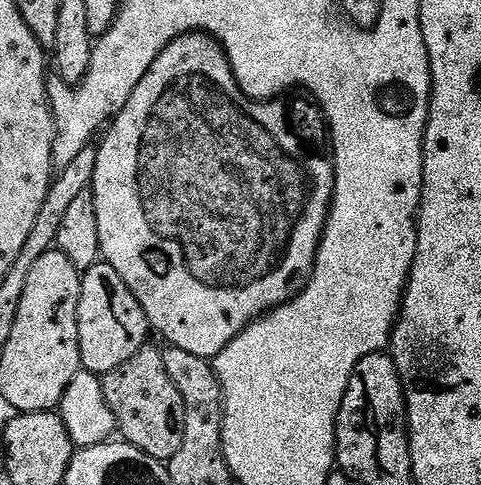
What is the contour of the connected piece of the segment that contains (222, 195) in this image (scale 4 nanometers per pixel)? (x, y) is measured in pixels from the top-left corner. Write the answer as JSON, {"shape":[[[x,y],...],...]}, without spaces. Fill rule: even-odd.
{"shape":[[[205,32],[180,34],[176,40],[172,40],[172,44],[168,44],[168,48],[164,48],[164,52],[160,52],[160,56],[156,56],[152,68],[148,68],[148,72],[144,72],[144,80],[140,80],[140,84],[136,84],[136,92],[132,92],[132,96],[128,96],[128,104],[124,104],[120,113],[114,115],[105,131],[105,134],[107,133],[106,139],[103,140],[102,146],[97,147],[98,159],[96,160],[92,191],[95,204],[100,204],[102,218],[108,220],[106,212],[104,212],[106,192],[112,192],[112,190],[116,192],[118,184],[114,184],[114,182],[126,182],[126,184],[120,184],[118,190],[124,192],[124,196],[132,196],[126,200],[132,202],[132,206],[128,210],[134,210],[134,212],[128,212],[128,214],[134,214],[134,216],[130,216],[134,224],[126,226],[128,236],[126,238],[122,236],[122,240],[126,240],[126,242],[118,242],[116,230],[99,232],[99,238],[104,238],[104,244],[99,244],[99,248],[101,252],[108,252],[108,254],[100,254],[100,256],[110,256],[106,263],[112,268],[116,268],[120,280],[124,280],[124,284],[128,284],[128,288],[132,292],[132,296],[136,296],[140,308],[144,308],[153,333],[155,335],[163,334],[169,345],[184,348],[184,352],[192,352],[192,356],[213,360],[220,351],[228,348],[228,344],[232,340],[236,340],[236,336],[240,336],[240,332],[244,332],[244,328],[248,324],[252,324],[262,315],[270,313],[277,306],[282,306],[293,300],[310,281],[322,233],[330,215],[330,202],[334,199],[334,160],[328,149],[328,127],[321,109],[309,97],[301,97],[285,98],[279,96],[273,100],[255,100],[248,97],[238,86],[230,62],[222,50],[222,45],[216,39]],[[136,170],[154,170],[156,222],[154,222],[154,212],[148,212],[148,220],[144,218],[142,196],[138,194],[138,188],[136,188]]]}

